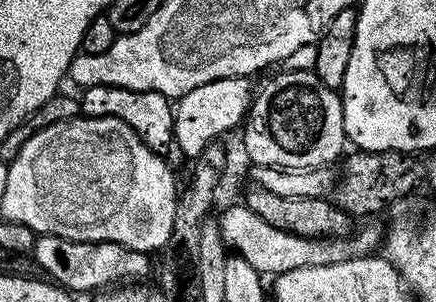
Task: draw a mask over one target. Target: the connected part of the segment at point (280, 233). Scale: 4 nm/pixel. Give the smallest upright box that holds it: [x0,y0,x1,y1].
[217,204,381,276]

